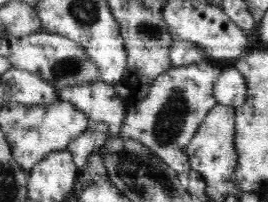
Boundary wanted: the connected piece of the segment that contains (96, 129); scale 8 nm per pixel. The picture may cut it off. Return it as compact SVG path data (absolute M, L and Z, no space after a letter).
M92 122L88 126L88 131L81 134L76 141L66 146L66 149L71 151L74 158L77 177L79 178L86 169L86 165L89 162L89 154L91 151L99 148L100 144L107 142L107 136L111 135L111 129L108 123L105 122Z

